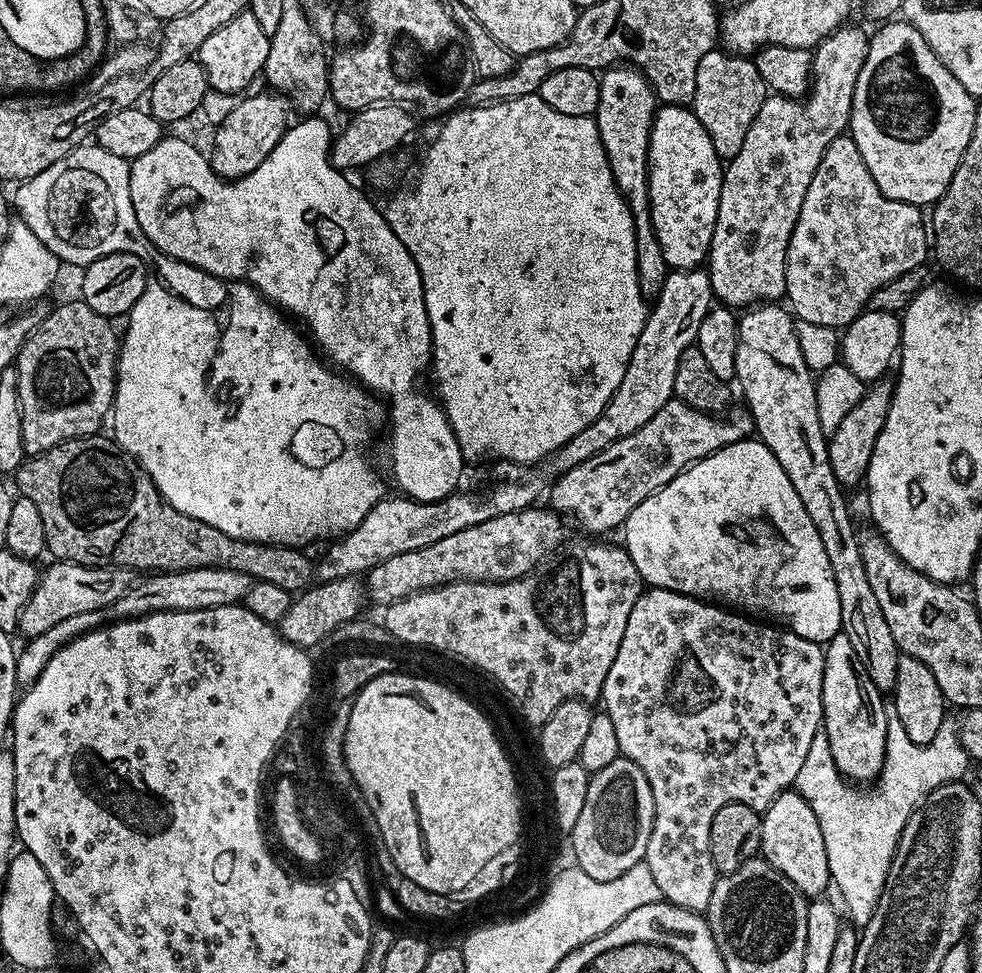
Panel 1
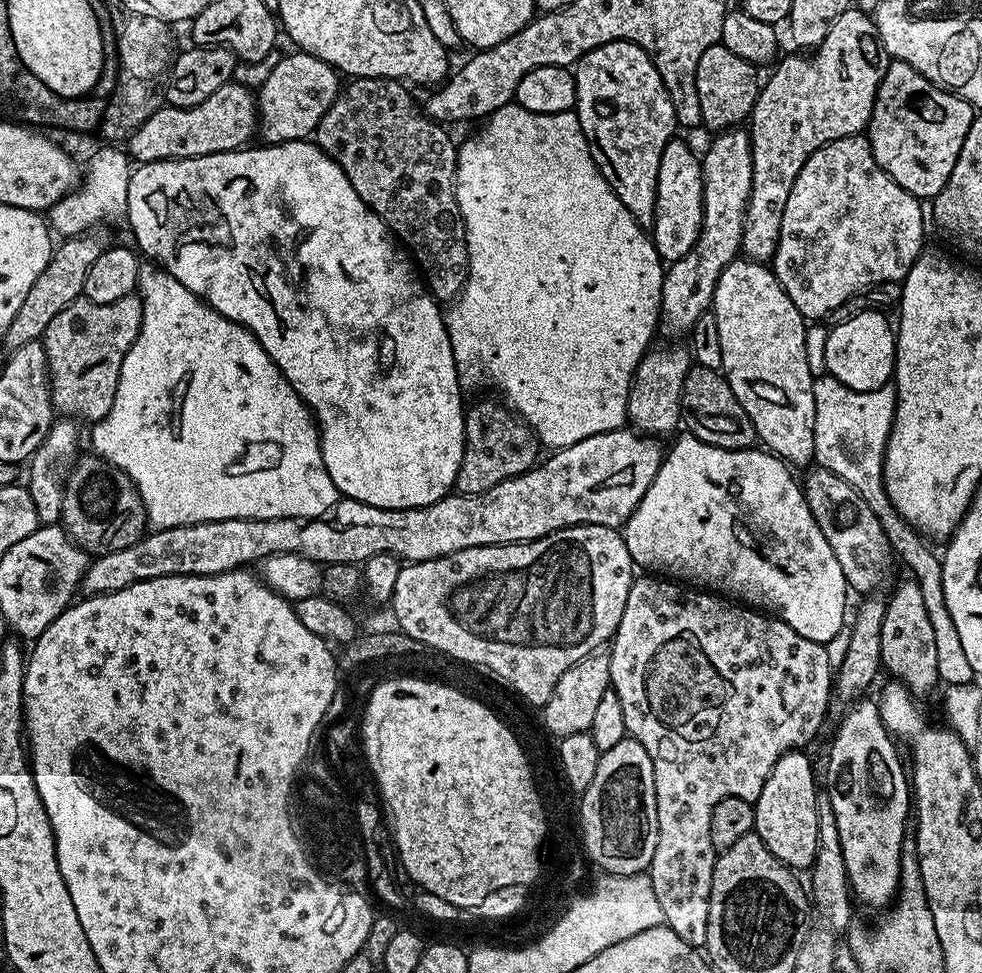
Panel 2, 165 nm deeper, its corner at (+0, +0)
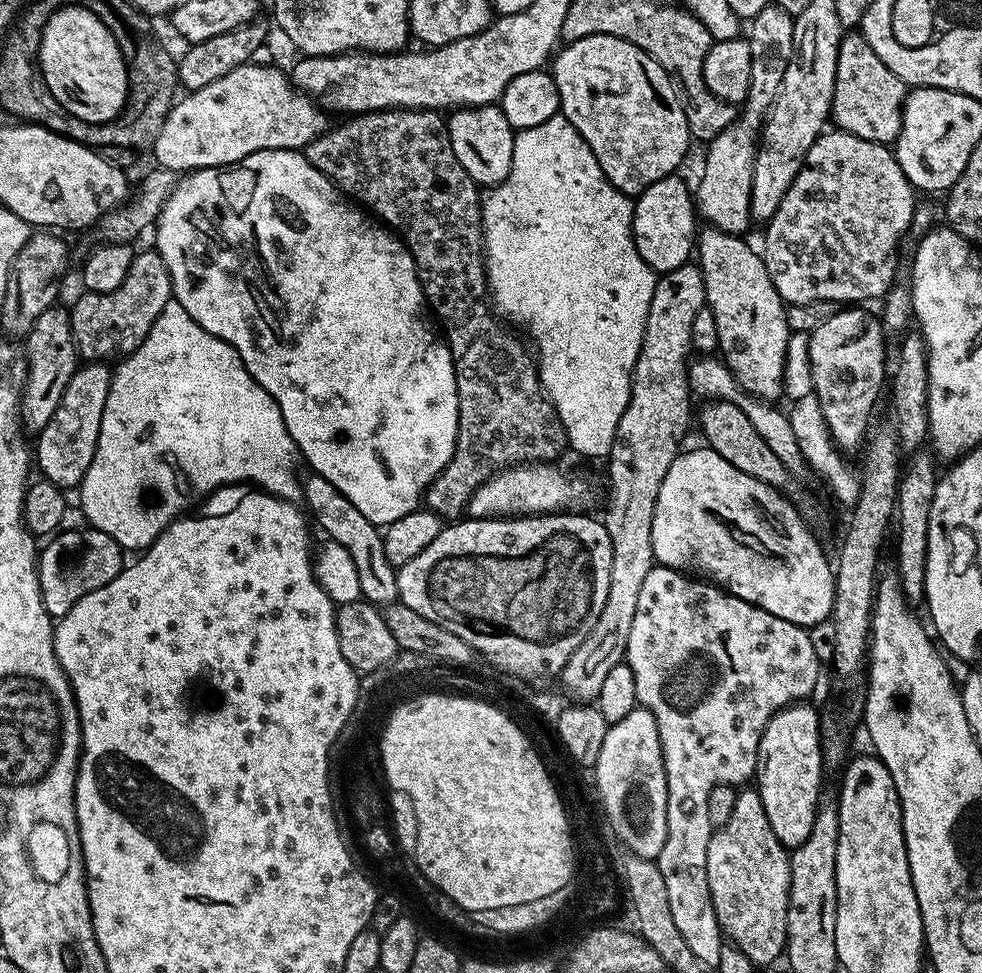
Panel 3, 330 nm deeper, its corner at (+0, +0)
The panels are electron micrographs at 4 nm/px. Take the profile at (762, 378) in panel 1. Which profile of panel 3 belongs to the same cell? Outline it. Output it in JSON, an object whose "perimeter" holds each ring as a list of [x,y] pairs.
{"perimeter":[[[704,226],[699,229],[694,252],[697,257],[700,255],[698,267],[704,279],[706,307],[712,311],[718,325],[719,355],[748,395],[765,402],[776,402],[784,396],[784,367],[790,335],[788,310],[766,270],[763,255],[757,249],[755,252],[744,239],[743,235],[735,236],[720,228]]]}

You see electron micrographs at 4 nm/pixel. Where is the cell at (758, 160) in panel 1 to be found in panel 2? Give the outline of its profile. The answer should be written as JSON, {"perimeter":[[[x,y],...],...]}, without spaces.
{"perimeter":[[[856,6],[845,10],[833,22],[826,38],[817,48],[811,49],[810,54],[796,55],[800,56],[788,56],[784,61],[781,59],[771,69],[773,72],[769,74],[768,81],[765,79],[761,83],[760,93],[752,107],[750,135],[754,174],[740,243],[741,253],[750,260],[768,262],[776,255],[782,230],[782,210],[786,210],[786,198],[790,190],[794,190],[794,178],[798,178],[802,166],[806,166],[810,154],[838,138],[858,136],[867,129],[880,79],[886,74],[890,63],[888,51],[880,41],[875,19],[867,11],[861,11]]]}

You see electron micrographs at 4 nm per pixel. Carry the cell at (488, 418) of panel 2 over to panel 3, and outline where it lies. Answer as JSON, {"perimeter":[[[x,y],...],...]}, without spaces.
{"perimeter":[[[388,108],[384,112],[352,114],[341,120],[344,121],[337,128],[336,125],[329,127],[302,151],[304,157],[319,172],[326,174],[326,178],[330,178],[345,196],[359,202],[389,229],[399,233],[414,258],[424,299],[442,329],[448,349],[452,351],[460,427],[450,462],[440,475],[433,478],[422,500],[427,511],[436,512],[441,518],[456,518],[467,509],[476,488],[499,472],[516,468],[519,464],[559,461],[559,456],[568,448],[568,435],[556,416],[556,407],[540,384],[540,369],[533,349],[514,333],[507,332],[512,330],[494,315],[482,251],[482,192],[470,174],[462,170],[462,162],[454,158],[445,117],[431,108]]]}

